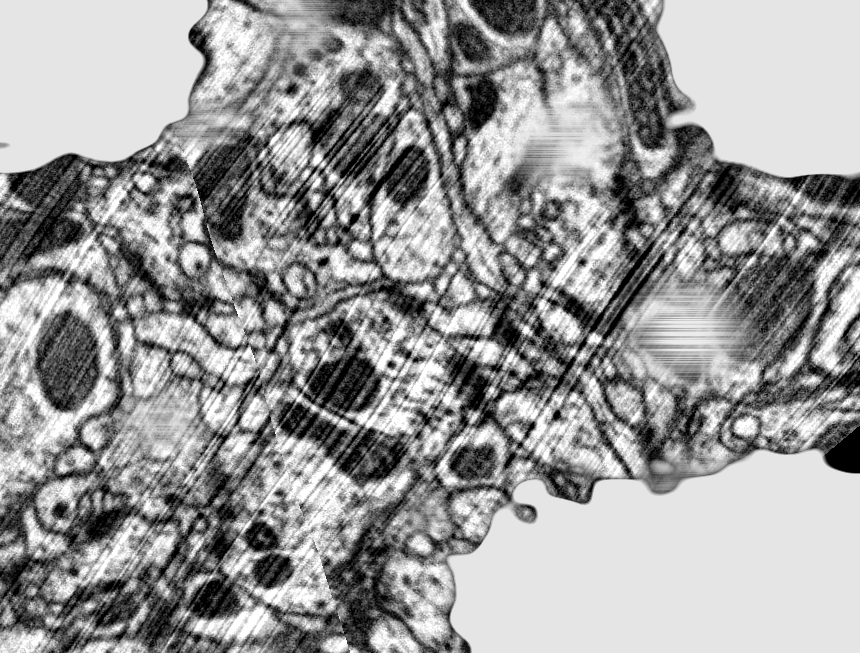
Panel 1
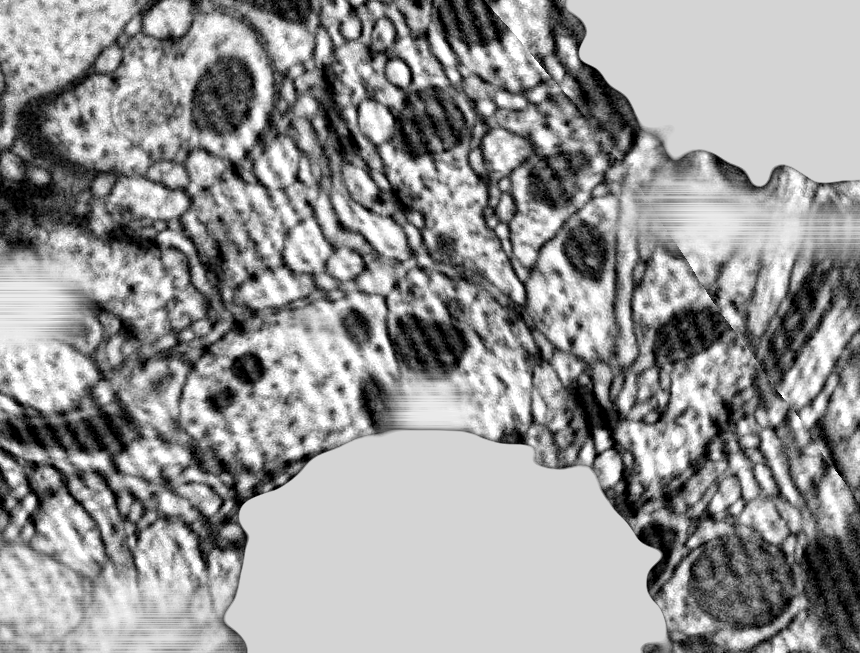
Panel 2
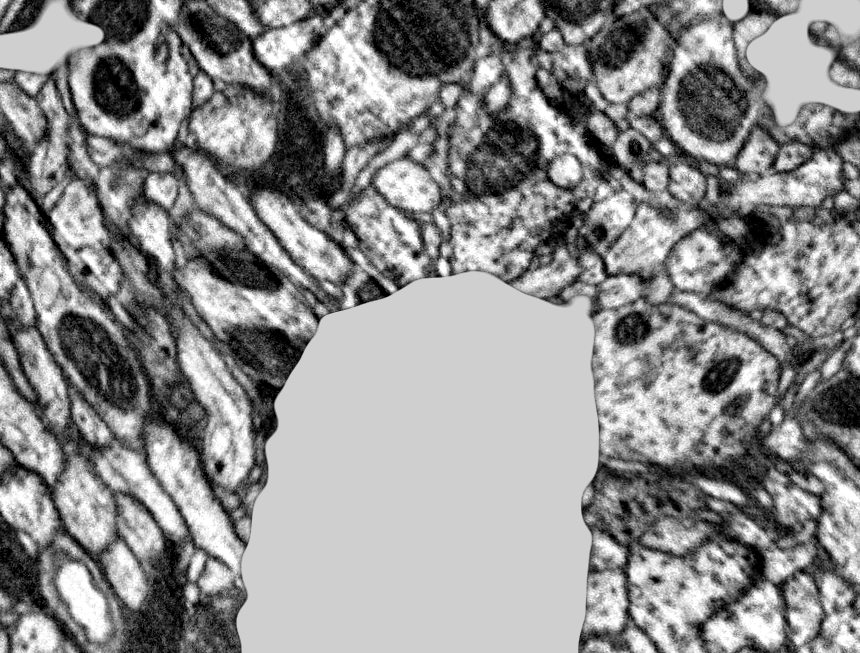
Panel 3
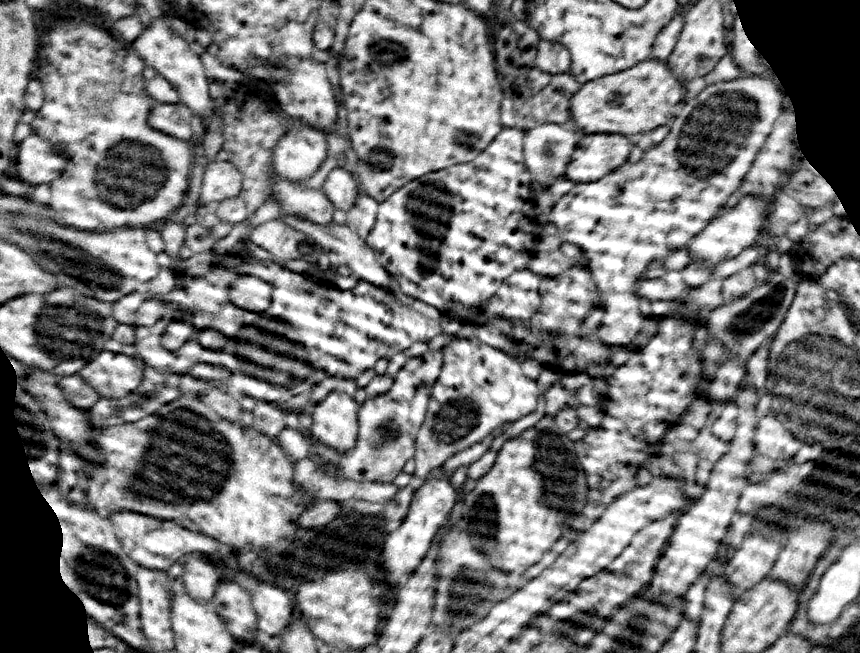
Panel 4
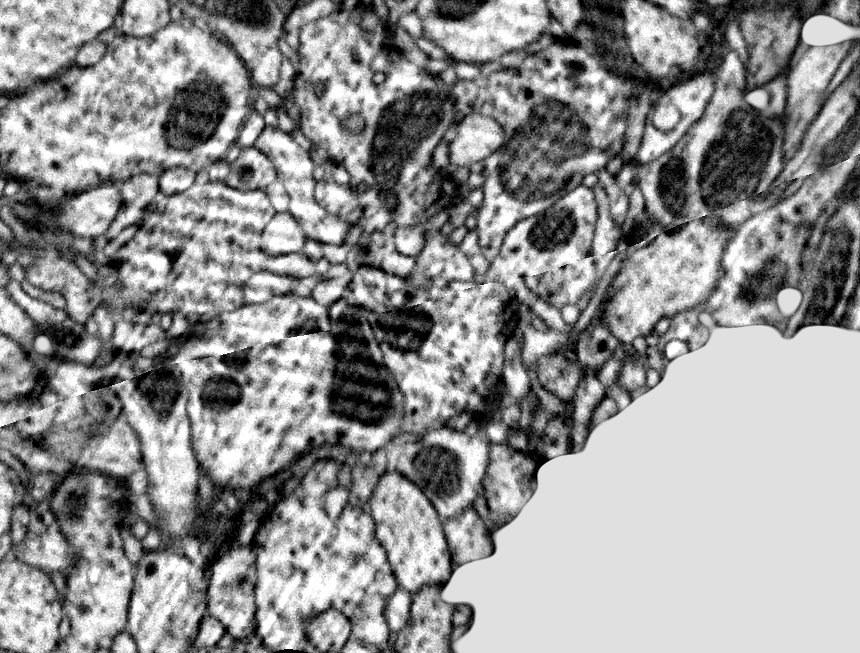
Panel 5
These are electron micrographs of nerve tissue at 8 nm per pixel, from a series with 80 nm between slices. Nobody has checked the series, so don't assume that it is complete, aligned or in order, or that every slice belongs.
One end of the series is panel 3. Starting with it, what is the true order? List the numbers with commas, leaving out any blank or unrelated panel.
3, 4, 2, 1, 5

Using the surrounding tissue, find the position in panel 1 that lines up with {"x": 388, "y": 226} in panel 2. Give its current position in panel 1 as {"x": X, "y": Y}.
{"x": 248, "y": 303}

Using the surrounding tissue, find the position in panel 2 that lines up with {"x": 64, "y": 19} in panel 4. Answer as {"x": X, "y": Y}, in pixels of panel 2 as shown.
{"x": 64, "y": 128}

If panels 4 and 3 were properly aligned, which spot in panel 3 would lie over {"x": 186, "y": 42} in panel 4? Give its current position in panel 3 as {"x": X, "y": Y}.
{"x": 830, "y": 202}

